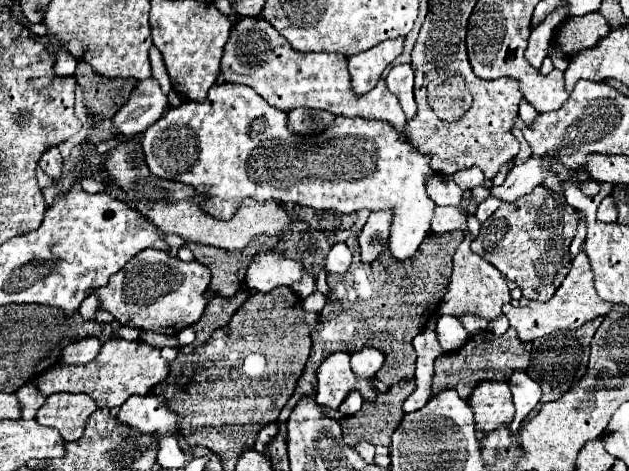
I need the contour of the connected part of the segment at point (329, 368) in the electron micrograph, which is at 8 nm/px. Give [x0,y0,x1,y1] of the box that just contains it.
[317,351,377,409]

